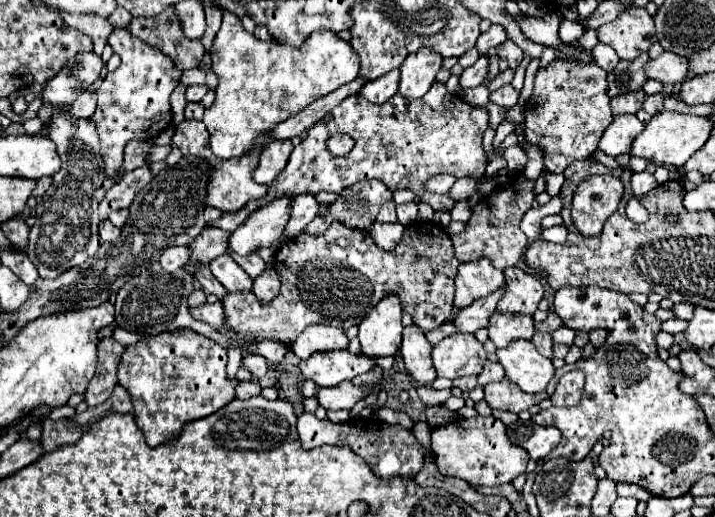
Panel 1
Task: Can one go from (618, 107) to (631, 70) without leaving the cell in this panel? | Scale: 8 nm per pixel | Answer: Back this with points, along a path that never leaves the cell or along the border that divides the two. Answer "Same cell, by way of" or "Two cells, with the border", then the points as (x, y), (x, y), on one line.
Two cells, with the border (610, 98), (618, 97), (619, 95), (630, 93), (631, 91), (642, 90)

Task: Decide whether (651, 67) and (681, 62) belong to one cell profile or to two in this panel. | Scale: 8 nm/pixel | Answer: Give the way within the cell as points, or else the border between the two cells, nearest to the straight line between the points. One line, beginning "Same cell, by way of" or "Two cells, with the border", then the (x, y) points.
Same cell, by way of (666, 62)

